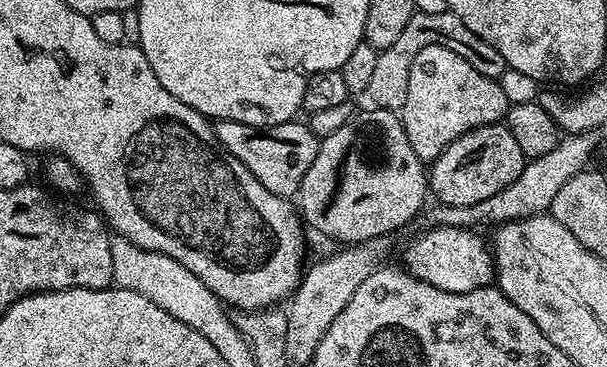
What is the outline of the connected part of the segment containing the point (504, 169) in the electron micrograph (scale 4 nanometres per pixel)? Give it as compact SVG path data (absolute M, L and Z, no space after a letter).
M506 123L486 124L461 134L433 161L429 168L429 192L439 199L440 205L469 206L485 202L497 190L505 190L521 174L524 163L521 146L517 146Z

